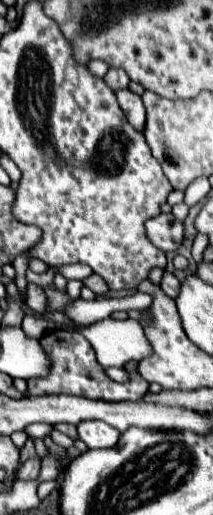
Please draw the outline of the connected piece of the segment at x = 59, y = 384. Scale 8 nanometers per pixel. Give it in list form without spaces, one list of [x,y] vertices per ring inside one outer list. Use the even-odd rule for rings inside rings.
[[[48,331],[40,337],[40,345],[46,349],[50,357],[50,373],[42,379],[34,379],[28,383],[26,395],[42,395],[42,393],[70,393],[70,395],[84,395],[90,399],[104,399],[104,401],[138,401],[148,392],[149,383],[137,372],[138,363],[131,361],[125,369],[130,373],[130,381],[118,383],[108,379],[104,367],[98,365],[96,353],[92,345],[82,337],[78,331]]]

